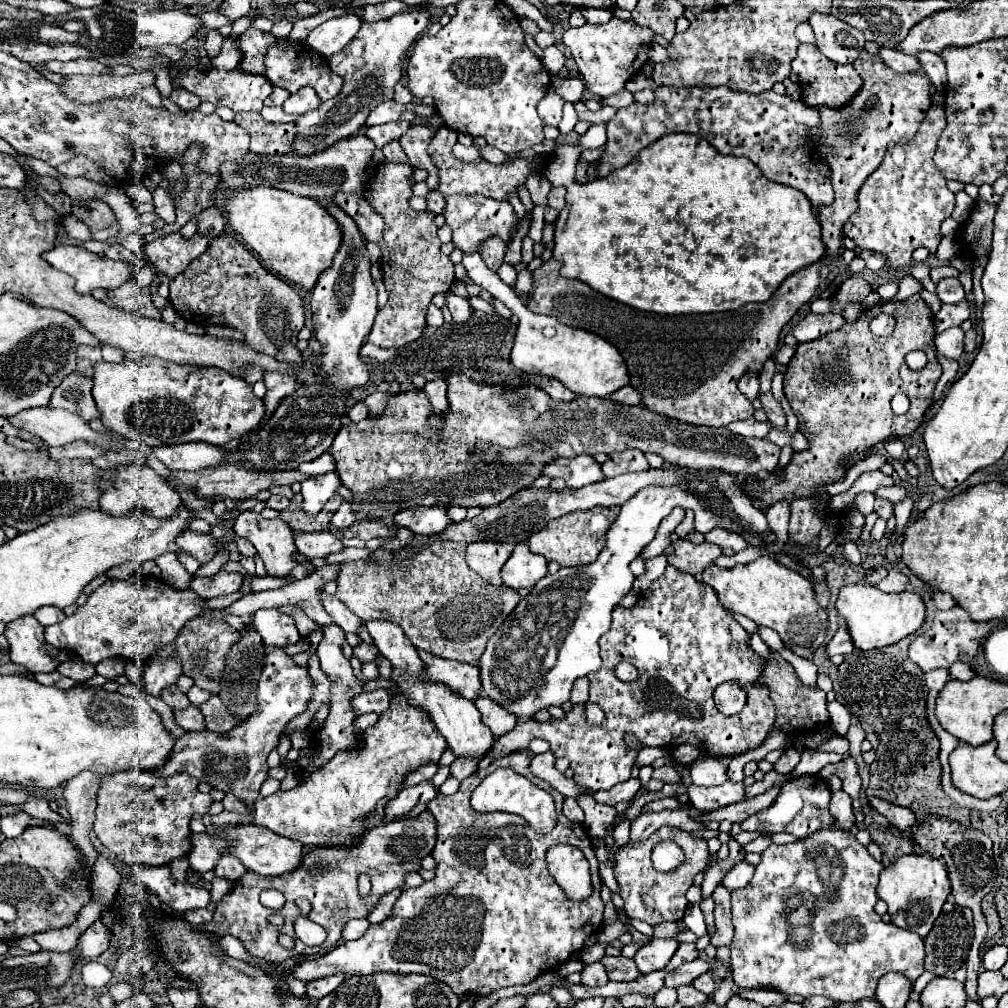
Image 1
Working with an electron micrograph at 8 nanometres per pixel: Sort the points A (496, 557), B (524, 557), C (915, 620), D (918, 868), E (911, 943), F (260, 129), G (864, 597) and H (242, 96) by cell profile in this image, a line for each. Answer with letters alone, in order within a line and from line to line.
A
B
C G
D
E
F
H

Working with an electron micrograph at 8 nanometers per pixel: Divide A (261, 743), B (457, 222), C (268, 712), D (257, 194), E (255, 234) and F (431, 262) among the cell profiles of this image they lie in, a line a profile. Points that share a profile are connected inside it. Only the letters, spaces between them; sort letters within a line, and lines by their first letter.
A C
B
D E
F

